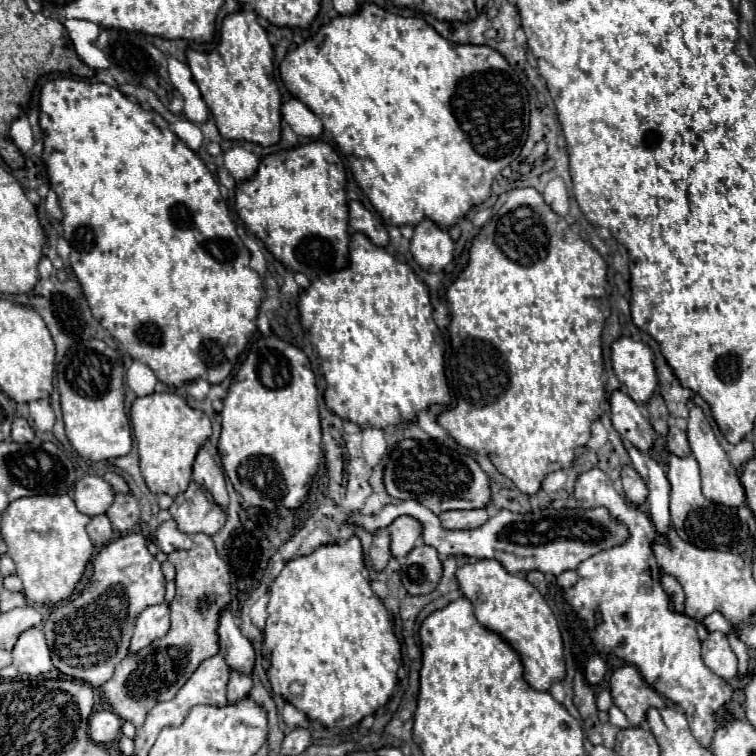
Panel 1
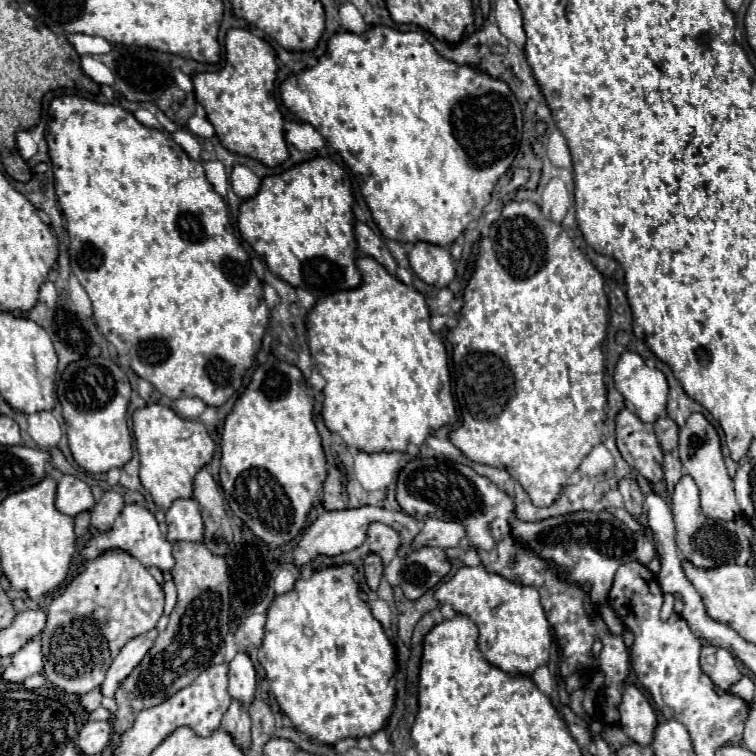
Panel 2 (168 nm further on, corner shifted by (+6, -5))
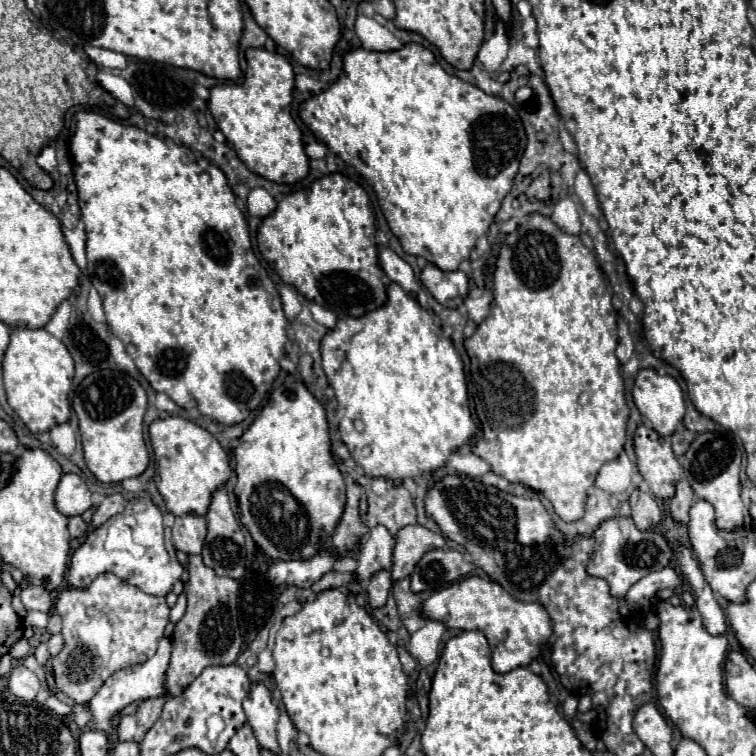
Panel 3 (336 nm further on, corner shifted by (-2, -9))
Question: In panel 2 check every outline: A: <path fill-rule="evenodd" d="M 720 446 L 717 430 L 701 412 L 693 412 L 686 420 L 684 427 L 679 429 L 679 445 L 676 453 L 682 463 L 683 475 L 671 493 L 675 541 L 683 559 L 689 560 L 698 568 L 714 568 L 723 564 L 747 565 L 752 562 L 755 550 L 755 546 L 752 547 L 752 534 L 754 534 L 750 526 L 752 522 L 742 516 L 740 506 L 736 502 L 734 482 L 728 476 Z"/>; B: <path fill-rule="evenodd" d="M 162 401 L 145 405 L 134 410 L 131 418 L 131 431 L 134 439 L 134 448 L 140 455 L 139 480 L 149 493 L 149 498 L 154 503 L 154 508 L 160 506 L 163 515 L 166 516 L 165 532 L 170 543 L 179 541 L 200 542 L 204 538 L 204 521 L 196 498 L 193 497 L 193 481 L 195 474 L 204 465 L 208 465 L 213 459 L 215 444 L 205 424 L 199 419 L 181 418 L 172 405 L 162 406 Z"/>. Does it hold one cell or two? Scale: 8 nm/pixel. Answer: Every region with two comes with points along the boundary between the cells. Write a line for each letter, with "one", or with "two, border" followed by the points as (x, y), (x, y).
A: two, border (683, 473), (687, 473), (695, 483), (699, 506), (706, 515), (715, 519), (741, 516)
B: two, border (192, 497), (180, 497), (163, 512)

